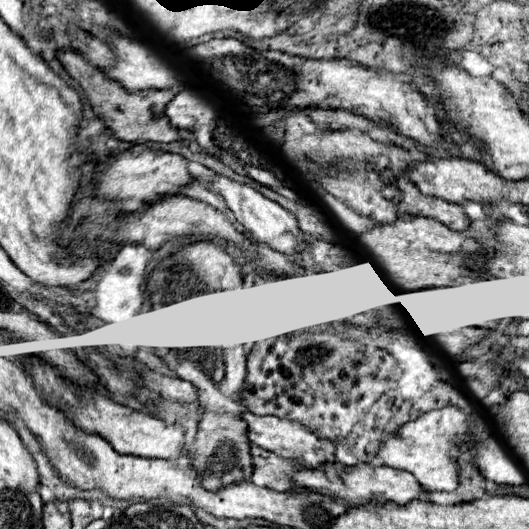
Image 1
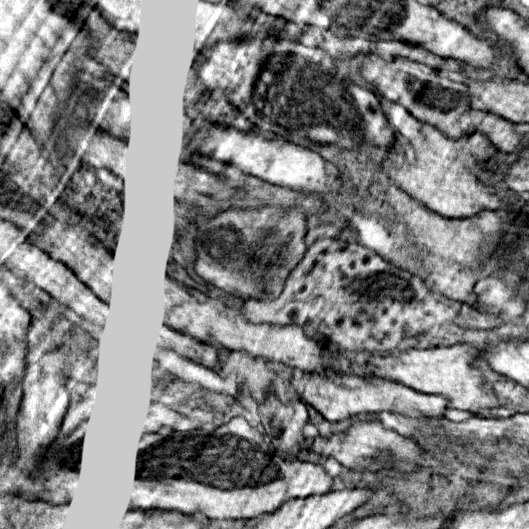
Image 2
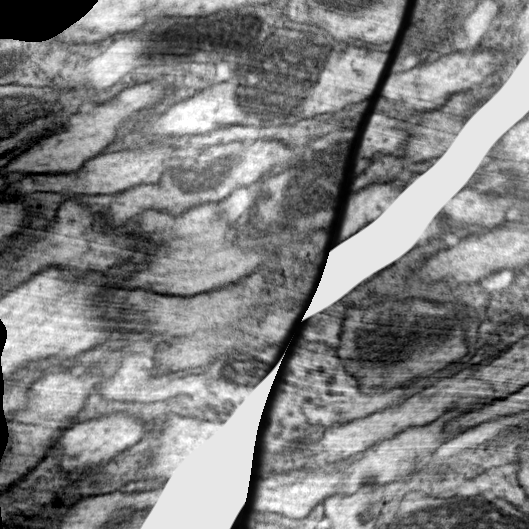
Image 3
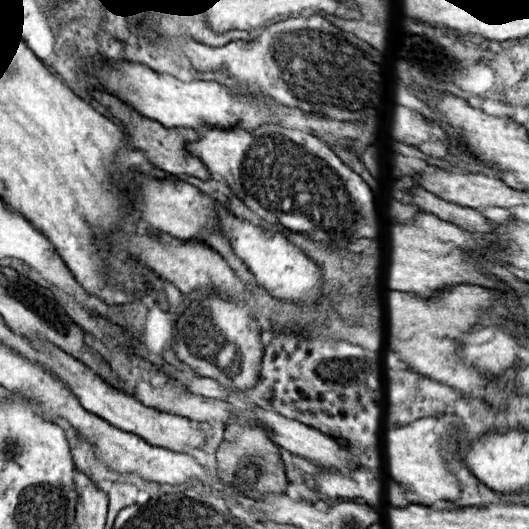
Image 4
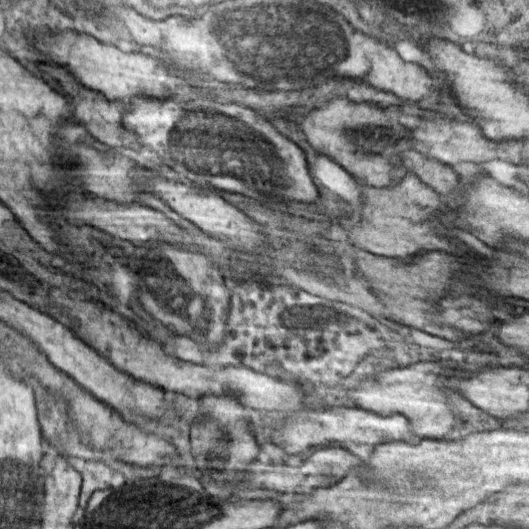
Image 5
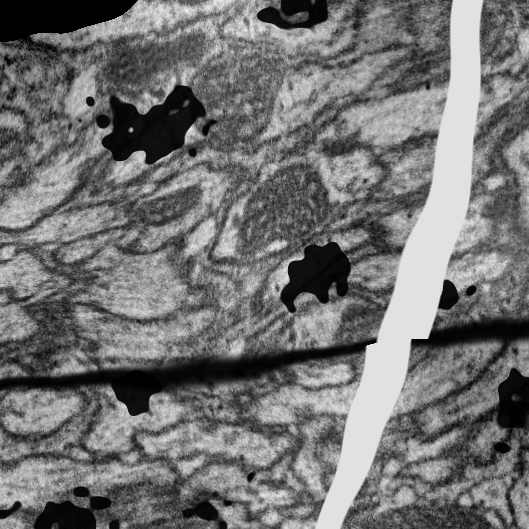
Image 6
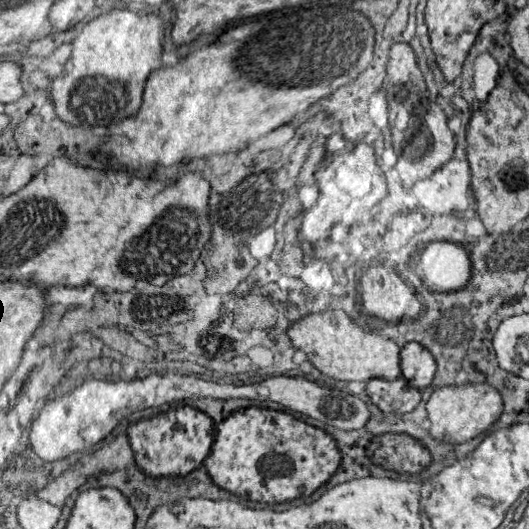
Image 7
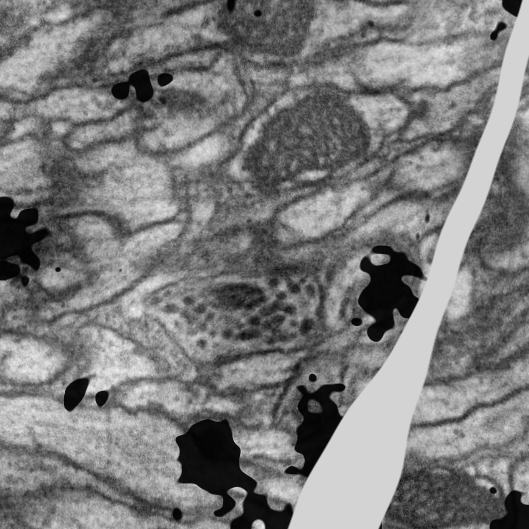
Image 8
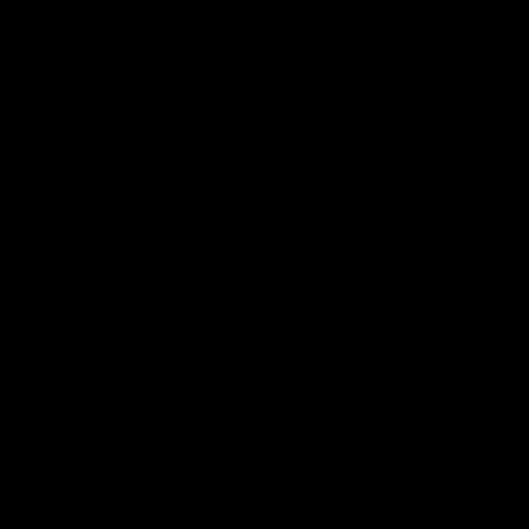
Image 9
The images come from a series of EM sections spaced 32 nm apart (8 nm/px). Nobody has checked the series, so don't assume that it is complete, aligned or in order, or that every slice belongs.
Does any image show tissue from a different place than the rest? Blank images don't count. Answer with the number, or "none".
7

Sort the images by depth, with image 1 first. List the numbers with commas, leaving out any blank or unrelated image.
1, 8, 4, 5, 6, 2, 3

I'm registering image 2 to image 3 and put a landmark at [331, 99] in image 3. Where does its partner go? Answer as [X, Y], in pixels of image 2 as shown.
[299, 9]

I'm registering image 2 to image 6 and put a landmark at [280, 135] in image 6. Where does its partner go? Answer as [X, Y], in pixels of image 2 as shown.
[303, 21]

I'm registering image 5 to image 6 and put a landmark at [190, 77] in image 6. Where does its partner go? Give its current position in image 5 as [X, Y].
[344, 14]

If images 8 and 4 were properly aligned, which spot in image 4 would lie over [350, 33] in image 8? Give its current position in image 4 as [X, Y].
[239, 75]

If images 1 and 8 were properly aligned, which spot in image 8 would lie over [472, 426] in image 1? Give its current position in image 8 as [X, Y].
[68, 337]

